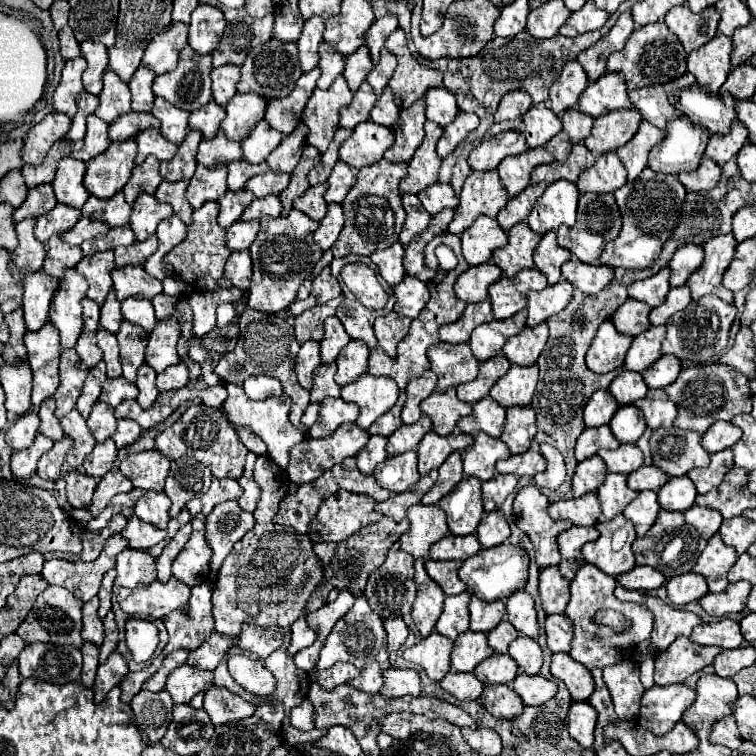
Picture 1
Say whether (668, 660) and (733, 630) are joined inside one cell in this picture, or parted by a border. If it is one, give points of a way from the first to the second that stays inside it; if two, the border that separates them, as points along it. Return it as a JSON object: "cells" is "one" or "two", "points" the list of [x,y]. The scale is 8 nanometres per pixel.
{"cells":"two","points":[[690,637],[690,640],[694,642],[694,644],[699,644],[702,646],[719,646],[723,649]]}

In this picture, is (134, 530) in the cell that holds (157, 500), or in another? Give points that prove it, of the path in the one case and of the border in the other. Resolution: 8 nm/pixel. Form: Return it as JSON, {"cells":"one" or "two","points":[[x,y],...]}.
{"cells":"two","points":[[133,515],[144,522],[158,526],[158,528],[166,529]]}

